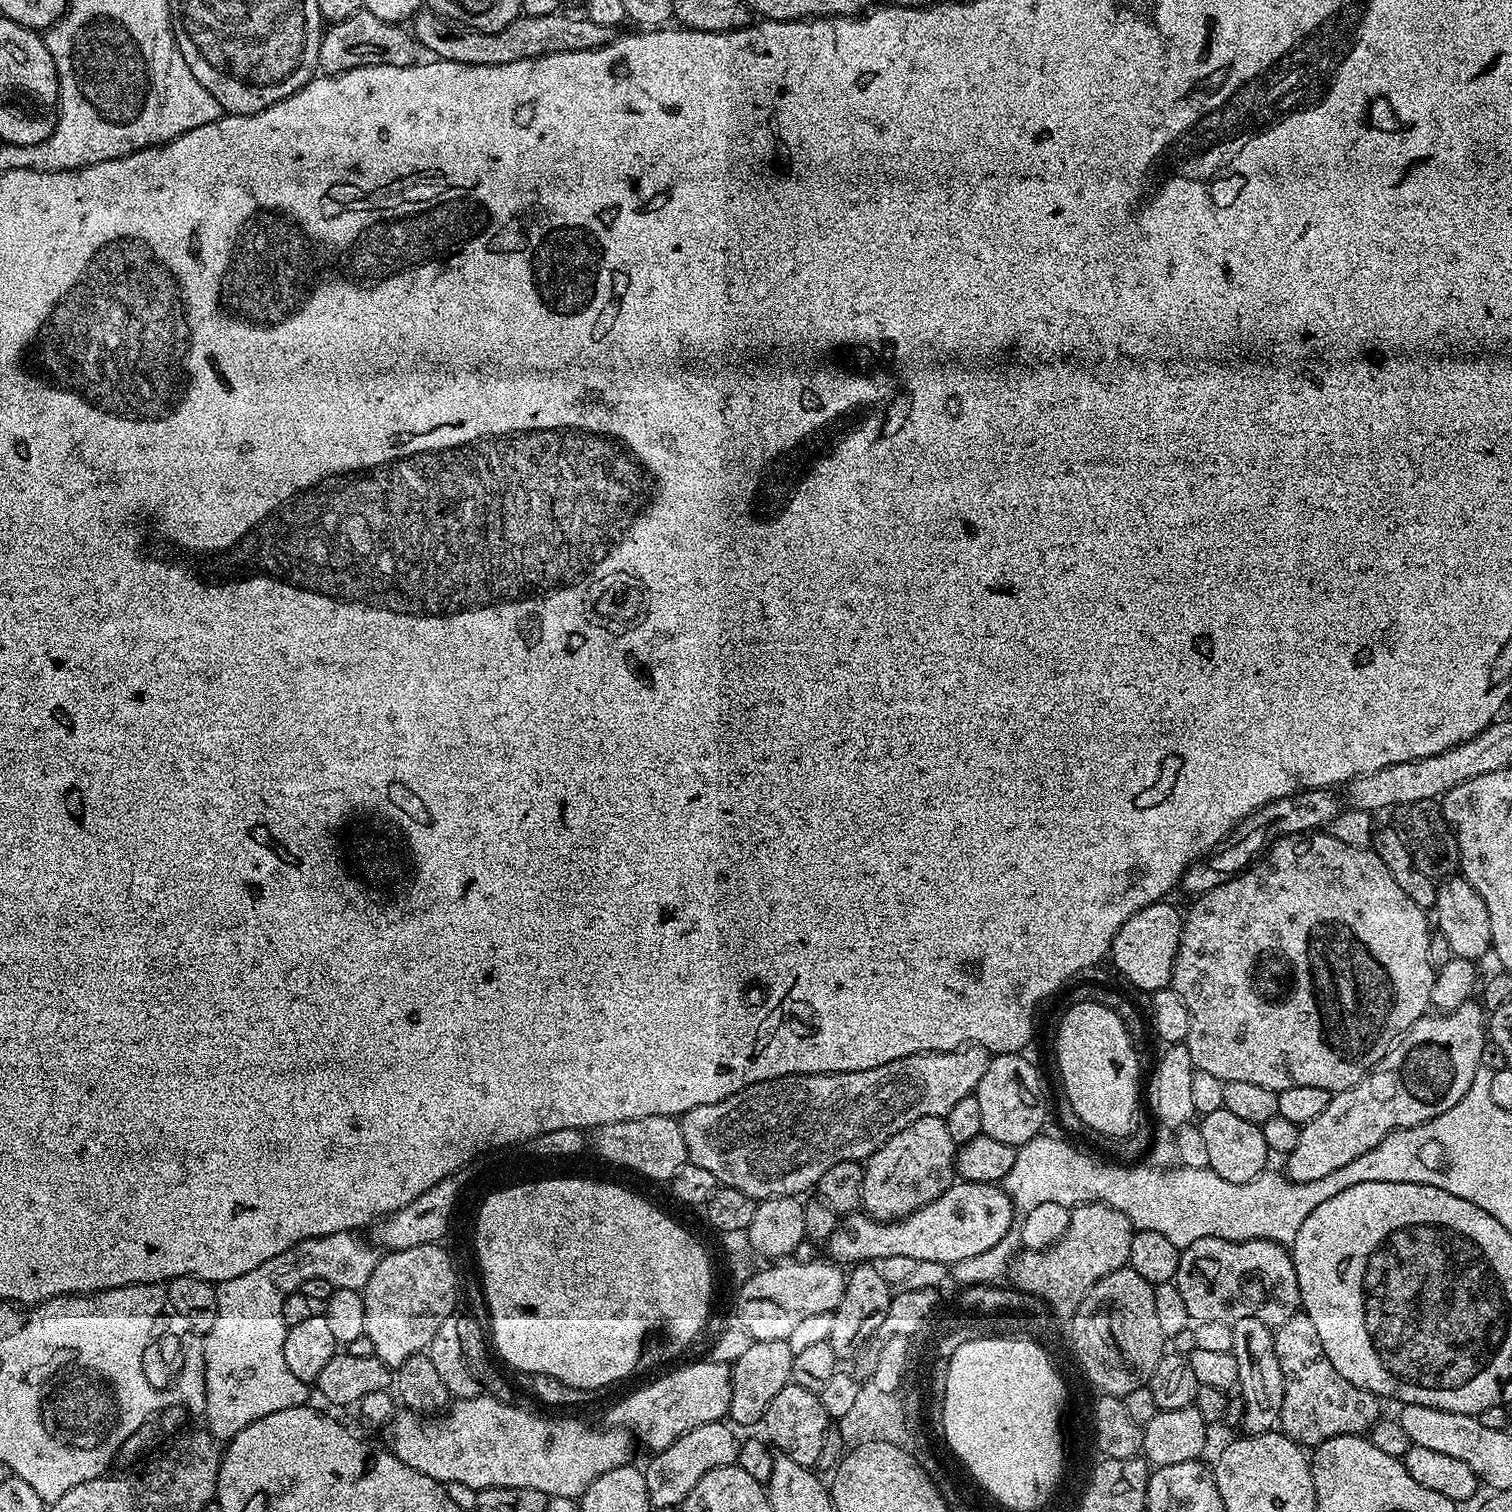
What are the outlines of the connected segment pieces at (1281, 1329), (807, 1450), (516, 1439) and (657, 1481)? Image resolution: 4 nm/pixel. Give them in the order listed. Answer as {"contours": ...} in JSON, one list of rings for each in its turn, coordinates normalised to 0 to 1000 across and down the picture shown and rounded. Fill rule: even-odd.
{"contours":[[[[856,870],[843,879],[843,894],[849,909],[846,944],[858,955],[870,956],[880,951],[898,950],[904,948],[913,938],[913,927],[911,923],[890,914],[890,911],[880,903],[880,898],[877,898],[877,893],[874,893],[874,885],[872,885],[872,880],[865,870]]],[[[522,915],[515,919],[515,923],[507,930],[507,935],[504,940],[505,949],[509,953],[514,961],[525,964],[530,970],[537,971],[542,969],[544,962],[544,954],[546,954],[546,946],[549,943],[549,938],[542,927],[542,921],[533,919],[533,917]]],[[[319,922],[316,925],[308,925],[308,926],[300,925],[296,929],[295,933],[289,938],[281,938],[280,936],[274,933],[265,933],[259,937],[259,942],[259,955],[258,960],[261,962],[266,967],[269,967],[269,970],[271,970],[274,972],[276,972],[279,975],[282,975],[284,978],[287,978],[290,981],[294,983],[298,981],[305,981],[309,984],[326,984],[327,983],[345,983],[351,985],[358,985],[358,988],[363,989],[371,989],[372,991],[383,991],[385,987],[389,985],[390,980],[393,980],[393,978],[398,978],[398,975],[401,975],[401,972],[406,972],[409,970],[416,968],[419,964],[418,955],[419,956],[419,950],[417,947],[407,943],[399,943],[399,944],[391,944],[389,942],[386,942],[384,939],[378,939],[378,936],[373,935],[371,939],[367,939],[367,936],[360,935],[362,937],[356,937],[354,934],[349,934],[347,931],[341,931],[341,928],[335,926],[327,926],[327,924]]],[[[473,939],[467,943],[460,943],[454,948],[451,948],[440,959],[433,961],[425,973],[427,978],[427,988],[430,988],[432,998],[447,997],[452,995],[454,988],[462,983],[464,975],[470,975],[475,970],[486,968],[489,964],[490,953],[483,947],[481,941]]]]}

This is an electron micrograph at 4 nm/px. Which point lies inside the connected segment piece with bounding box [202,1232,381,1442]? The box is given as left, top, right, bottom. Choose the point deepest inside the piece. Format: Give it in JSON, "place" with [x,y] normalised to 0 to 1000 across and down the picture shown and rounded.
{"place":[162,909]}

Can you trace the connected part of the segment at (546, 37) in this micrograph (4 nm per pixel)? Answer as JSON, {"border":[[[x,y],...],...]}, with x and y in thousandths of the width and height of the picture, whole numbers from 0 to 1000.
{"border":[[[278,7],[272,11],[271,21],[275,24],[275,28],[286,38],[300,40],[313,44],[335,44],[335,41],[345,41],[348,38],[356,38],[364,36],[374,36],[385,33],[396,33],[401,29],[405,29],[409,23],[408,19],[398,17],[390,13],[388,10],[375,11],[371,7],[366,9],[358,11],[345,10],[337,17],[329,21],[317,21],[315,19],[302,17],[285,7]]]}

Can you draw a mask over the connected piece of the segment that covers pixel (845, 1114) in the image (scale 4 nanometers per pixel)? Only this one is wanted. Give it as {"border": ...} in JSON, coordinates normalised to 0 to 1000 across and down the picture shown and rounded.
{"border":[[[641,690],[637,693],[632,693],[630,696],[610,696],[610,697],[602,697],[599,700],[594,700],[591,702],[586,702],[586,705],[578,705],[575,708],[565,708],[564,709],[544,709],[544,710],[533,710],[532,712],[515,712],[513,714],[505,714],[501,717],[495,717],[491,721],[478,726],[475,729],[470,729],[464,731],[459,731],[459,734],[452,736],[449,739],[448,743],[451,750],[451,755],[454,757],[455,766],[459,771],[465,771],[470,774],[472,779],[479,786],[491,787],[499,794],[509,794],[513,791],[526,791],[528,792],[529,788],[539,786],[540,782],[549,774],[549,771],[554,771],[554,769],[565,767],[567,769],[573,768],[581,760],[584,758],[594,747],[599,747],[602,742],[607,742],[607,739],[615,739],[621,738],[622,739],[627,737],[628,734],[631,734],[633,729],[636,729],[636,726],[645,723],[647,716],[649,716],[649,710],[652,710],[652,705],[655,700],[653,694],[649,690]]]}

